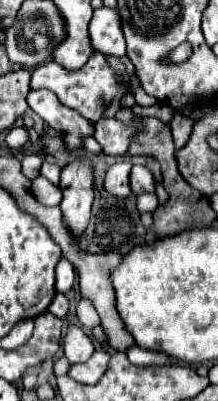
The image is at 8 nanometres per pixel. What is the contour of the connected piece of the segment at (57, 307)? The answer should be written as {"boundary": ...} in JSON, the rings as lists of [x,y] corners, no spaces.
{"boundary":[[[55,293],[55,299],[51,301],[51,305],[49,305],[49,311],[55,315],[55,317],[59,317],[59,319],[65,319],[65,315],[67,315],[67,311],[69,311],[69,299],[63,295],[63,293]]]}

